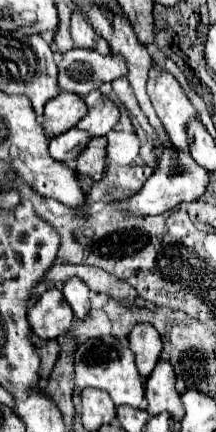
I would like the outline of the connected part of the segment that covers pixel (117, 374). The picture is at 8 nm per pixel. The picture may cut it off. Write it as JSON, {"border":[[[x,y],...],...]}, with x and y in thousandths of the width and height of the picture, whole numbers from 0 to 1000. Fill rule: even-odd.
{"border":[[[472,778],[472,782],[426,782],[398,787],[361,810],[343,815],[343,903],[380,907],[389,898],[454,898],[491,903],[537,940],[611,940],[639,944],[648,931],[667,926],[667,894],[639,870],[630,843],[620,843],[620,819],[593,806],[583,787],[546,787],[528,778]]]}

